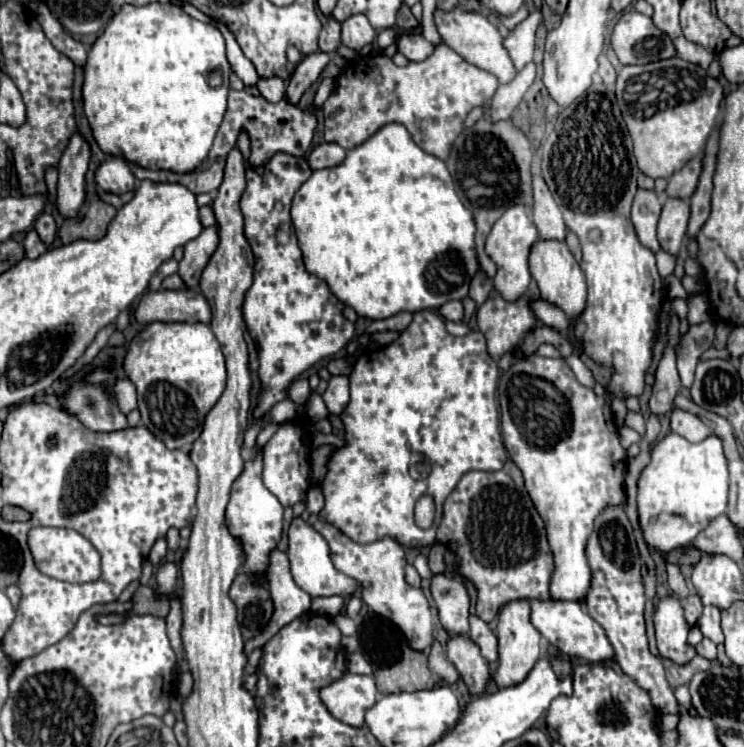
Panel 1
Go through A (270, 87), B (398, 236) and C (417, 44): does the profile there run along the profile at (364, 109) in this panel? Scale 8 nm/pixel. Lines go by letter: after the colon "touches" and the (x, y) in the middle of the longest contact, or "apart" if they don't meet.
A: apart
B: touches (410, 137)
C: touches (423, 59)

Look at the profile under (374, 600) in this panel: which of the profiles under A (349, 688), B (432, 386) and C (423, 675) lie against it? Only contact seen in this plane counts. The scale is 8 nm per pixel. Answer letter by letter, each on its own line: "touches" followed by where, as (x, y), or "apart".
A: apart
B: touches (353, 539)
C: touches (400, 631)

